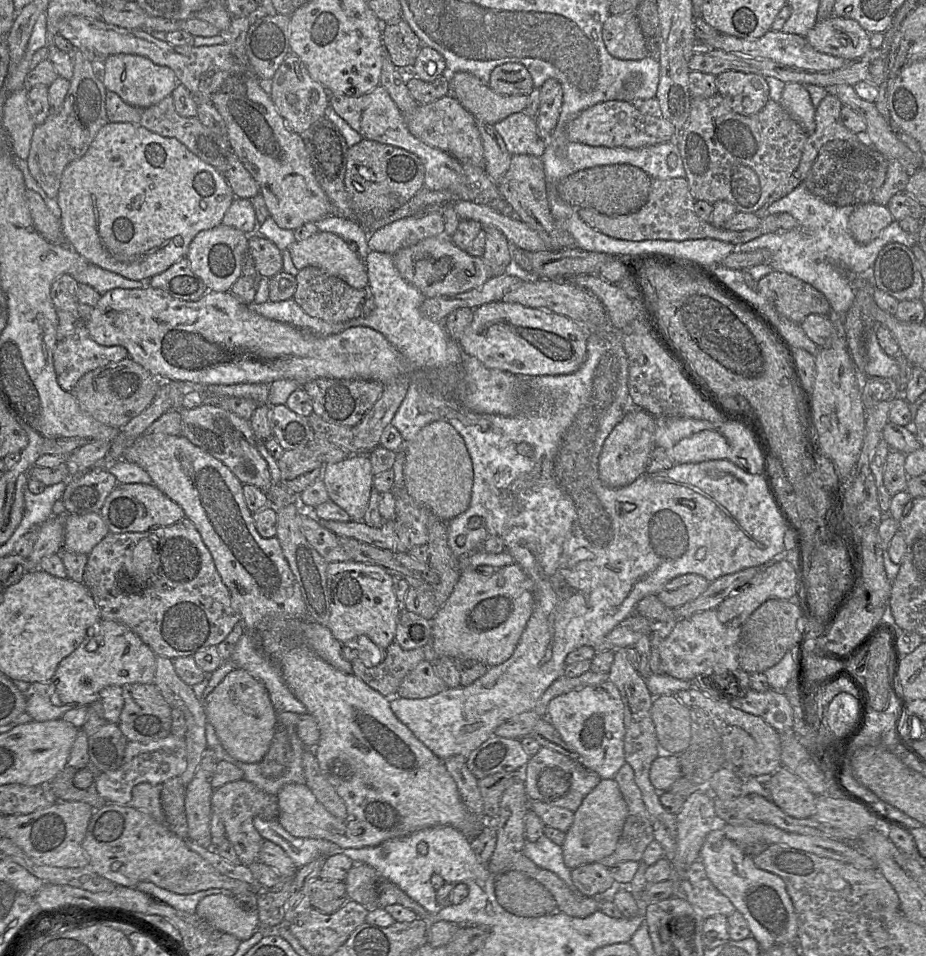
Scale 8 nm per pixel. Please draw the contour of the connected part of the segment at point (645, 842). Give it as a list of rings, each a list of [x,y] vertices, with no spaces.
[[[626,762],[614,780],[618,783],[628,813],[615,851],[599,861],[608,868],[625,861],[640,863],[645,849],[654,840],[653,827],[631,765]]]

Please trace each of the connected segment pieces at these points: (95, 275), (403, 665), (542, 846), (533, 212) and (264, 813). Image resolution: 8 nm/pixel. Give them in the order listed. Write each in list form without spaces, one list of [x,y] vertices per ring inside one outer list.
[[[88,264],[83,270],[70,275],[79,284],[87,284],[101,295],[115,288],[140,289],[149,281],[131,280],[94,264]]]
[[[395,641],[392,642],[385,651],[386,656],[384,660],[377,666],[367,667],[360,659],[355,659],[351,661],[351,667],[355,676],[384,697],[388,698],[390,701],[390,698],[399,698],[394,697],[394,695],[396,694],[400,684],[408,673],[420,662],[427,660],[427,655],[423,648],[403,650]]]
[[[542,835],[535,842],[526,842],[523,853],[537,866],[560,877],[577,898],[585,897],[571,880],[571,870],[564,863],[562,846]]]
[[[512,155],[509,169],[498,185],[499,193],[509,204],[513,215],[538,232],[551,233],[559,226],[554,220],[547,199],[546,177],[540,157]]]
[[[245,779],[229,782],[215,789],[211,796],[212,812],[217,813],[223,821],[226,838],[233,845],[239,862],[246,866],[258,861],[258,854],[264,839],[254,828],[253,820],[259,817],[270,821],[278,819],[278,799],[259,789],[256,785]]]

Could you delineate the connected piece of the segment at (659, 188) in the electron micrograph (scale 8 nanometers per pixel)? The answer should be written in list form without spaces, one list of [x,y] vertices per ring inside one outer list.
[[[684,178],[666,180],[653,179],[647,202],[636,212],[611,216],[599,213],[591,208],[578,209],[579,216],[589,226],[610,237],[628,240],[675,240],[712,238],[724,242],[740,245],[749,242],[761,235],[777,232],[779,228],[778,215],[767,214],[761,218],[757,228],[744,231],[730,231],[717,228],[710,222],[703,221],[695,212],[695,202],[690,192],[688,181]]]

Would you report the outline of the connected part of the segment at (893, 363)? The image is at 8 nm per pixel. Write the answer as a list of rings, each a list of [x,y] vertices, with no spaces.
[[[875,326],[868,328],[867,364],[865,374],[867,376],[885,377],[895,379],[899,375],[899,366],[895,358],[888,356],[878,343]]]

